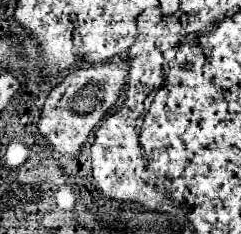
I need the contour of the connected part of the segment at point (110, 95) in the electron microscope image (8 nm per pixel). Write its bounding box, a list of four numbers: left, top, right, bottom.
[39,61,127,157]

